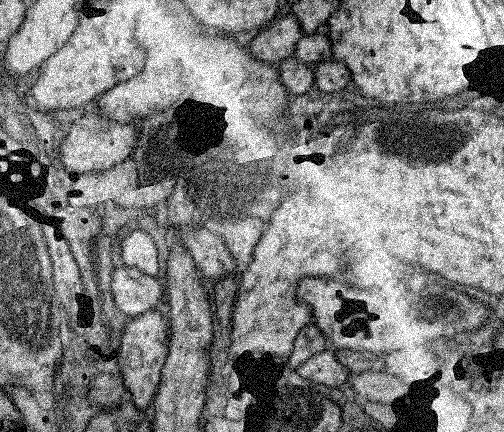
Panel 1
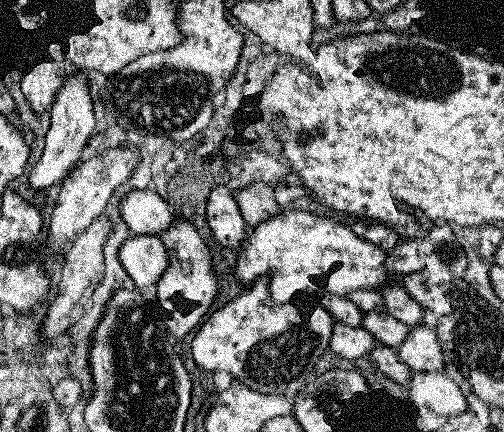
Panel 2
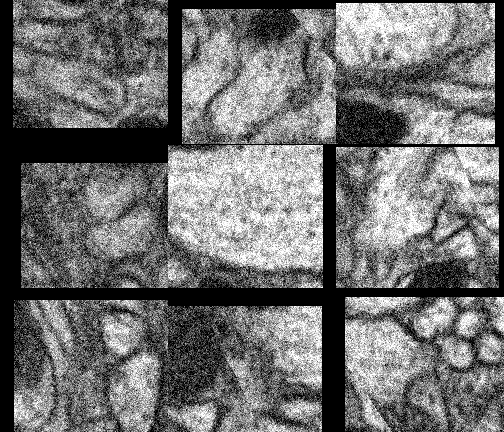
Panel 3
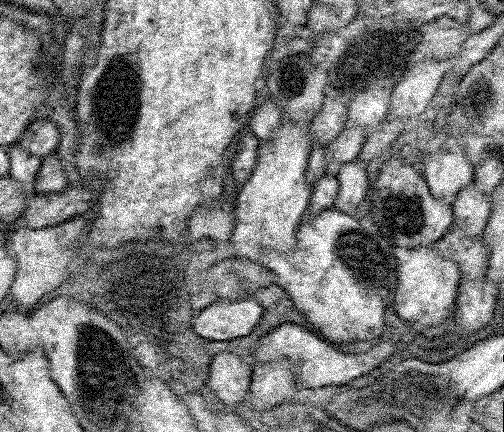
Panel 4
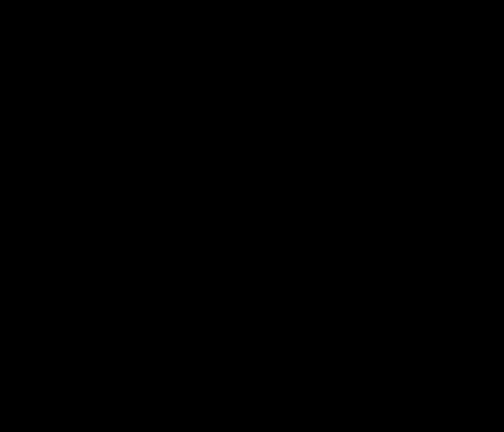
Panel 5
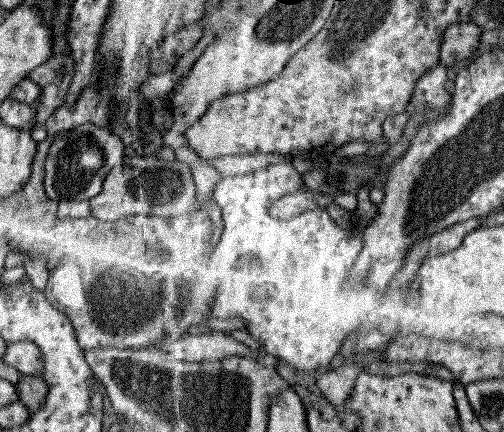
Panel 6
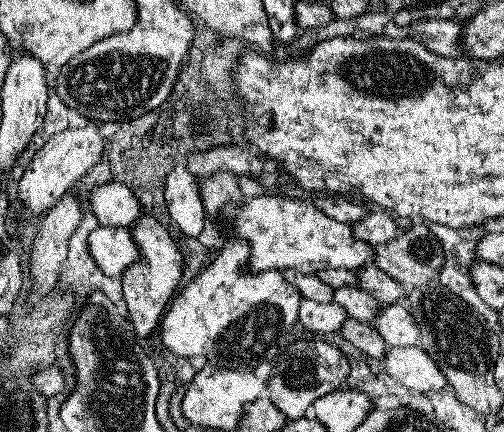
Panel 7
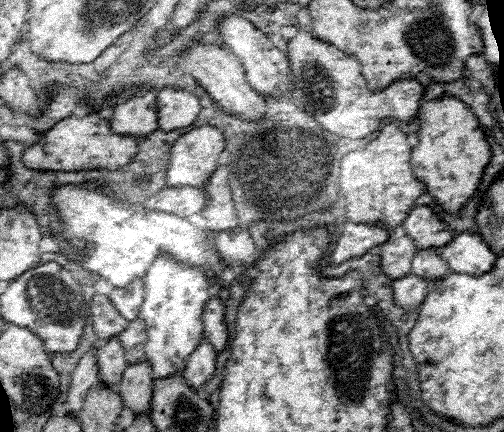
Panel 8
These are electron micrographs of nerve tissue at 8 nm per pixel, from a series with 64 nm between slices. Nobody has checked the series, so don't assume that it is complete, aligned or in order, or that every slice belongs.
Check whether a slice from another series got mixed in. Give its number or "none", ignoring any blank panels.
6

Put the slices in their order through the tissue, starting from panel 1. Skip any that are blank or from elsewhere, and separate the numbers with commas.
1, 3, 8, 4, 7, 2

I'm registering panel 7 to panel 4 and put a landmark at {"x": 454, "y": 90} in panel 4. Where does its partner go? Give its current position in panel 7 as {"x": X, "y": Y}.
{"x": 428, "y": 412}

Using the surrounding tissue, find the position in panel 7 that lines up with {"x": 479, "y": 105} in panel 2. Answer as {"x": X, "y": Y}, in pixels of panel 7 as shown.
{"x": 442, "y": 101}

